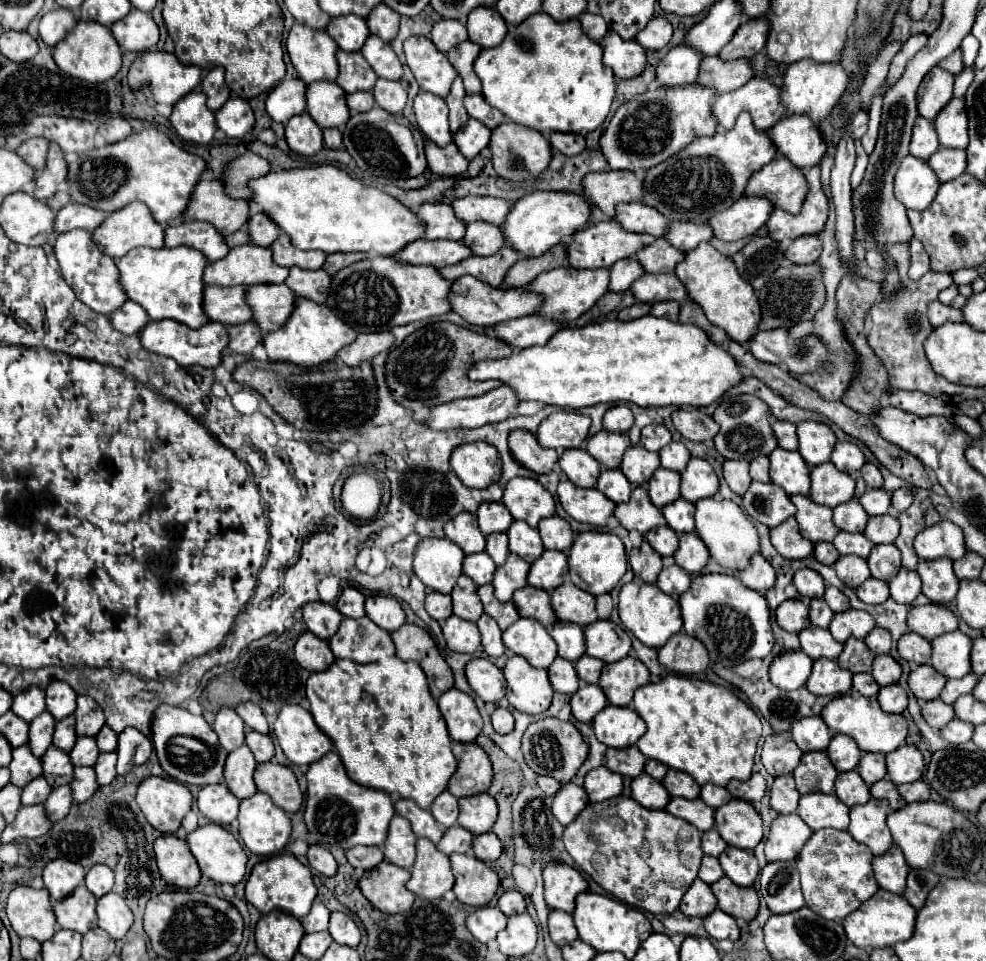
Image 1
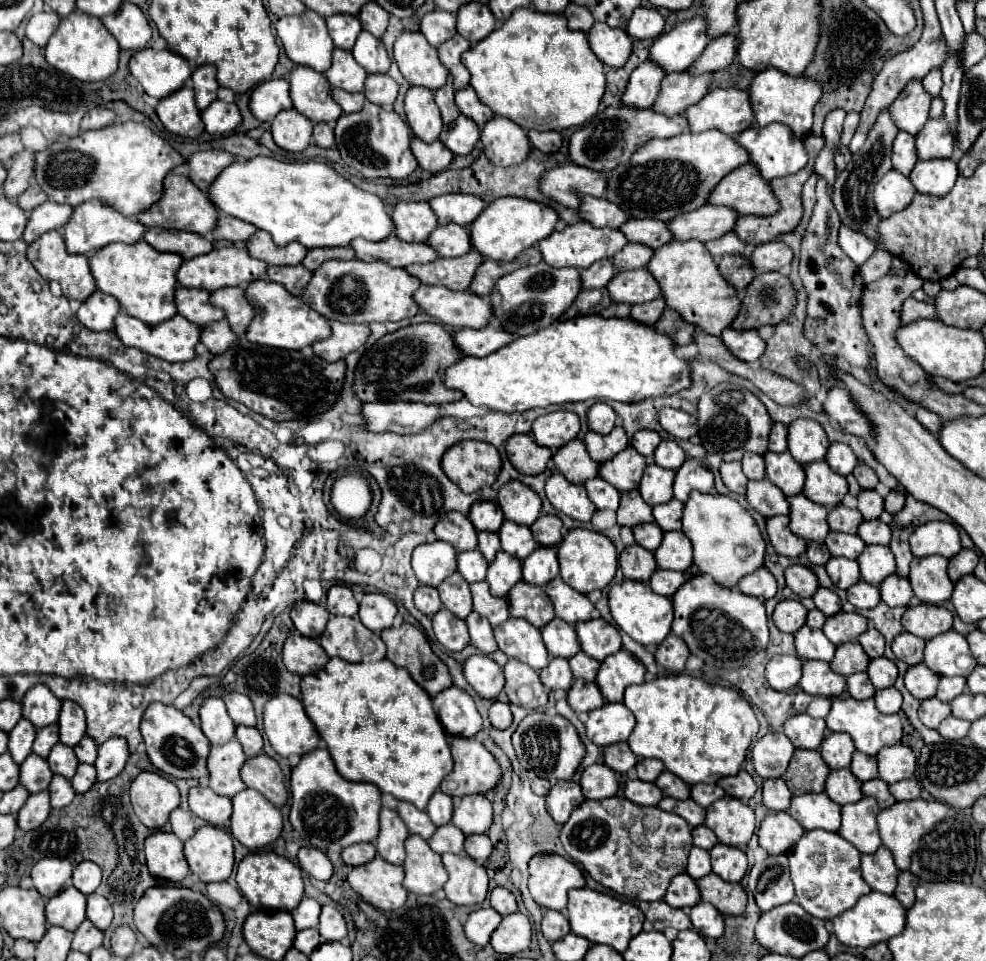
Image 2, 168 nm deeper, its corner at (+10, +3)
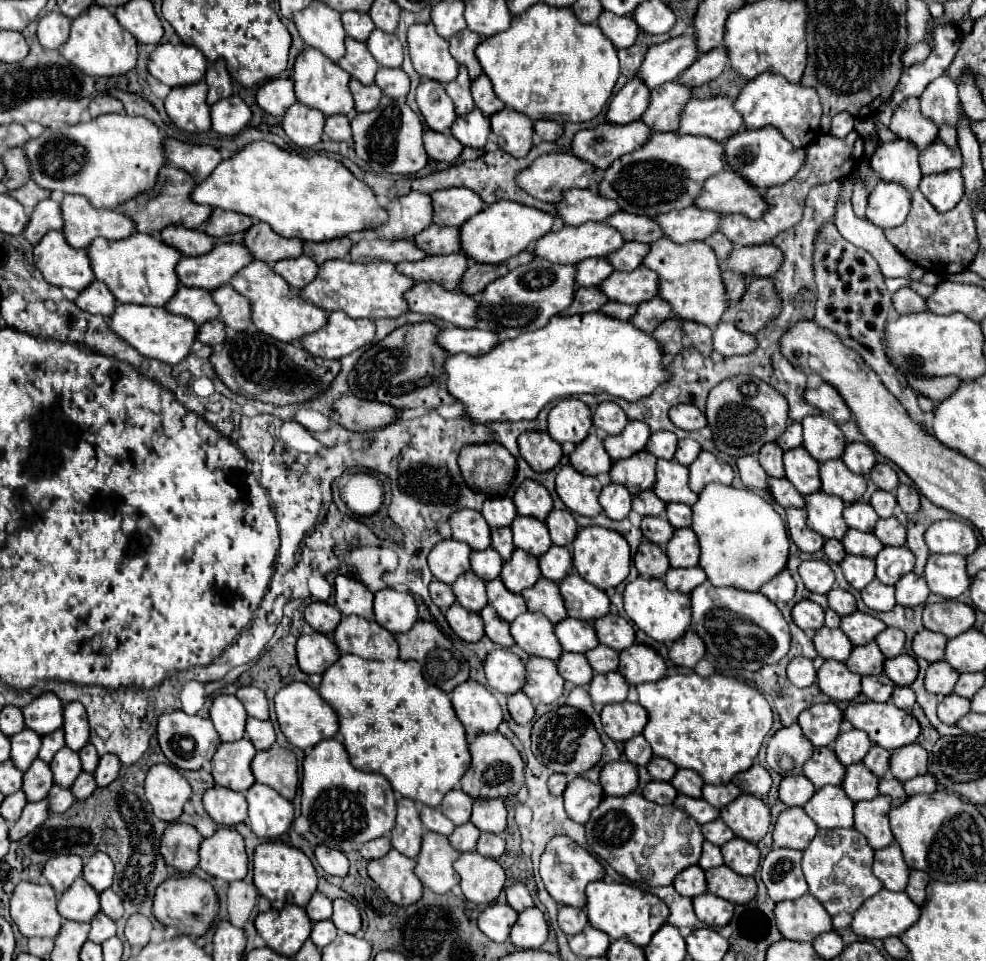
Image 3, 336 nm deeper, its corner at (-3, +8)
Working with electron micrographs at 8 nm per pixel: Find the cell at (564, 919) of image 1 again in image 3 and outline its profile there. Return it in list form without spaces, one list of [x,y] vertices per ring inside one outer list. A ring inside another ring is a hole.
[[[561,906],[559,910],[559,928],[567,934],[579,934],[587,924],[587,912],[583,908],[573,908],[573,906]]]

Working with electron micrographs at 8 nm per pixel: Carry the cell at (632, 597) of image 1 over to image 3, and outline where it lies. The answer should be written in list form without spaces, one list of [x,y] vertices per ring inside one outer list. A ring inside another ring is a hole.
[[[643,578],[629,582],[623,592],[625,612],[635,622],[639,630],[643,630],[647,636],[655,638],[657,642],[673,642],[675,638],[681,638],[691,622],[691,608],[689,608],[689,596],[681,592],[671,592],[665,588],[663,580],[659,578]]]

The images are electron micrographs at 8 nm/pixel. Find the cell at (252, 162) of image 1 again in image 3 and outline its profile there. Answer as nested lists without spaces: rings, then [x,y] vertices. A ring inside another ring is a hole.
[[[167,138],[167,160],[177,166],[187,170],[197,182],[203,182],[209,178],[209,174],[215,170],[215,166],[223,160],[217,148],[207,146],[207,144],[185,144],[173,138]]]

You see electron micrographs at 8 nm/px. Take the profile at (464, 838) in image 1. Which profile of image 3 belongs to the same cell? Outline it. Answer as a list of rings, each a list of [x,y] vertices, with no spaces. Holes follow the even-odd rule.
[[[465,822],[465,824],[461,824],[459,828],[453,830],[453,834],[449,836],[449,842],[459,852],[471,852],[471,850],[475,850],[479,834],[481,832],[471,822]]]

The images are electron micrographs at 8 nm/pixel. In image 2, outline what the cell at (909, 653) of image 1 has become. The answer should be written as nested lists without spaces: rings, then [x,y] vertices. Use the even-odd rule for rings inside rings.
[[[902,631],[902,635],[898,635],[898,639],[894,639],[894,643],[892,643],[892,651],[894,651],[896,659],[902,659],[908,665],[918,665],[918,663],[922,663],[924,645],[926,645],[924,639],[914,637],[908,631]]]

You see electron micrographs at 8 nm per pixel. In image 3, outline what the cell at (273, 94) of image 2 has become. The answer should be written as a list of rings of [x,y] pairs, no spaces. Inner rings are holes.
[[[275,78],[267,80],[259,90],[257,90],[257,104],[271,116],[281,118],[289,106],[297,102],[295,92],[293,92],[293,82],[291,78]]]

